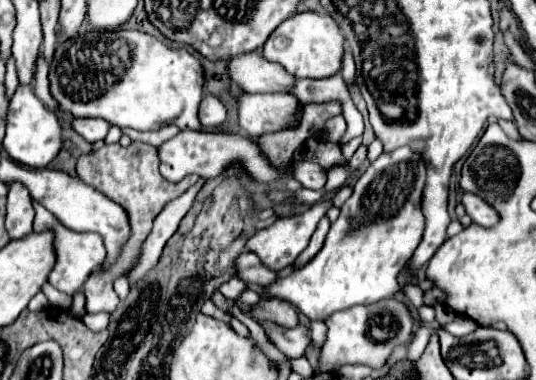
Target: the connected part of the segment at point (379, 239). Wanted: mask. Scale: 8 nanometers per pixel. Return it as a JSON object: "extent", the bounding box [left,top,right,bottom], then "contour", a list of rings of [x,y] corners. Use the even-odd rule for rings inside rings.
{"extent":[262,149,426,321],"contour":[[[396,149],[394,153],[382,153],[356,181],[352,197],[342,205],[340,217],[330,225],[326,241],[316,257],[294,271],[290,277],[262,287],[262,295],[280,297],[294,303],[302,315],[310,321],[326,321],[332,313],[354,305],[370,305],[374,301],[392,297],[398,291],[398,273],[412,257],[418,241],[422,239],[424,215],[420,209],[422,189],[426,181],[426,163],[410,149]]]}

